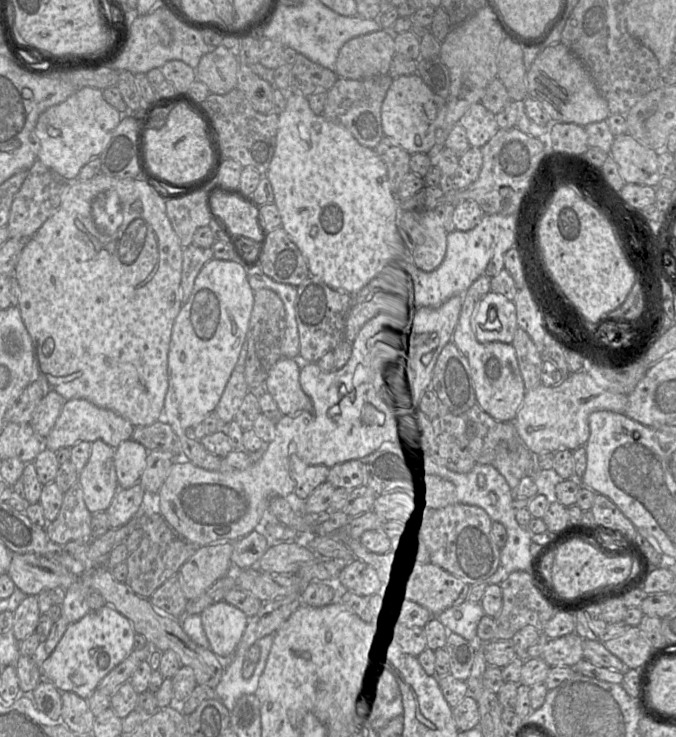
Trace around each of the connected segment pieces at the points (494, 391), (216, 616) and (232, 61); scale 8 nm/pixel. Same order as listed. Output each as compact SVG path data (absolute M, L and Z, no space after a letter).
M481 275L462 295L461 311L451 341L468 360L472 371L476 403L495 420L512 422L526 393L515 349L511 343L479 342L471 325L471 317L475 307L490 291L491 277Z
M220 601L200 613L209 649L222 660L235 652L246 629L248 617L235 606Z
M222 45L203 55L195 68L196 79L203 82L210 93L226 94L237 86L238 57Z

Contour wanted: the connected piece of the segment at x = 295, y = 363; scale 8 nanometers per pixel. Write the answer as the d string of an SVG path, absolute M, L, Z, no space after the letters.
M282 357L270 369L264 382L267 391L283 415L312 412L313 403L300 385L301 362L298 359Z

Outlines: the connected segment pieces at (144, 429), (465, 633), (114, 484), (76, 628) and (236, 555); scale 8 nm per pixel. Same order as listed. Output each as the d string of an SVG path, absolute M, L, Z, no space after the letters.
M158 420L149 426L135 427L131 440L142 444L148 452L163 451L181 458L180 439L165 420Z
M466 600L456 607L445 610L437 617L448 632L458 634L470 642L479 642L477 627L485 615L480 603Z
M102 440L92 444L88 463L79 473L84 501L91 513L106 511L120 489L114 466L115 449Z
M109 605L89 611L80 620L71 623L54 651L40 665L43 680L51 682L60 692L73 692L87 699L98 687L100 681L134 649L136 632L132 623Z
M252 531L248 535L236 540L233 542L231 555L232 567L253 568L270 545L270 539L258 531Z

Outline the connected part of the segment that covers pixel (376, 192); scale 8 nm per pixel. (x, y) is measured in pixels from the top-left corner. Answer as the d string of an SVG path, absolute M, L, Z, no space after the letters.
M298 92L286 93L286 106L278 113L276 143L273 158L265 176L271 183L274 204L281 216L281 227L298 247L305 258L311 276L321 280L330 288L354 295L385 269L390 269L393 256L398 253L395 239L396 198L387 190L386 171L372 149L358 145L343 129L316 115L310 108L307 97Z

